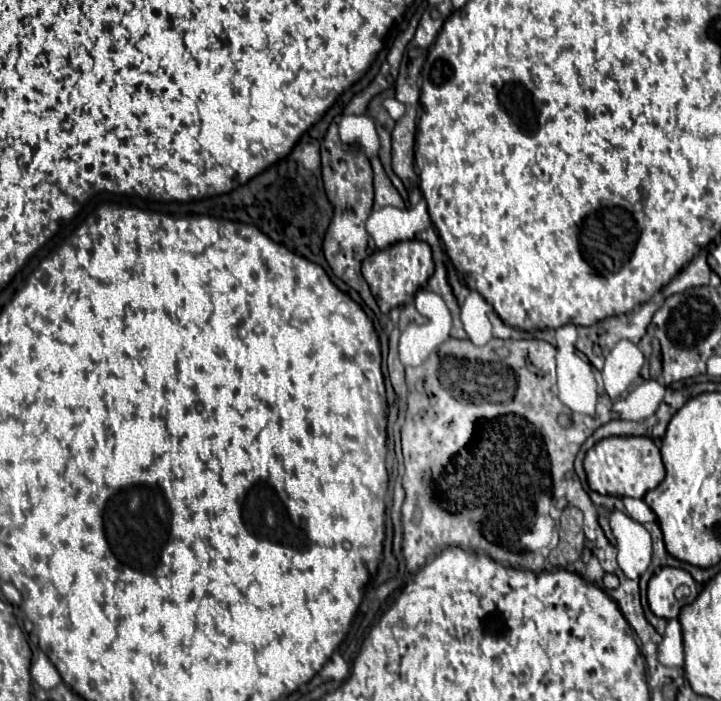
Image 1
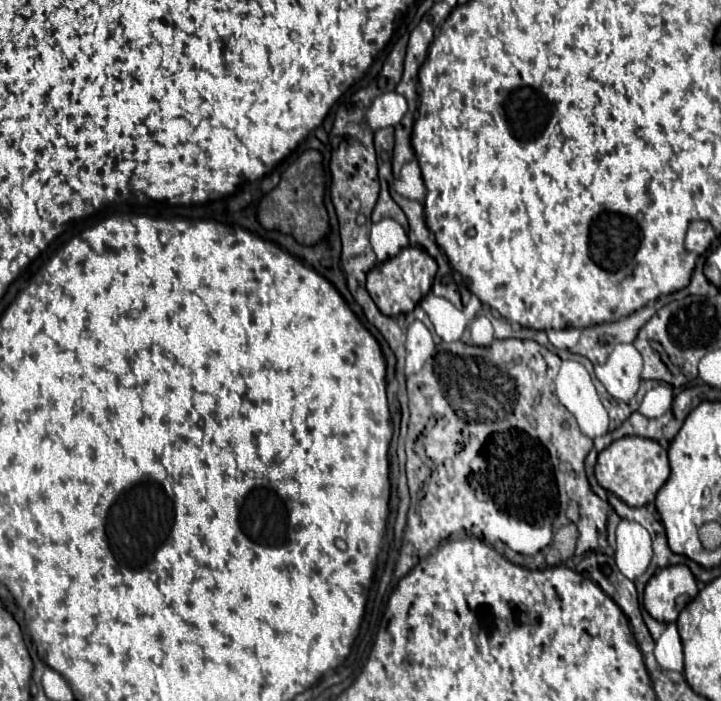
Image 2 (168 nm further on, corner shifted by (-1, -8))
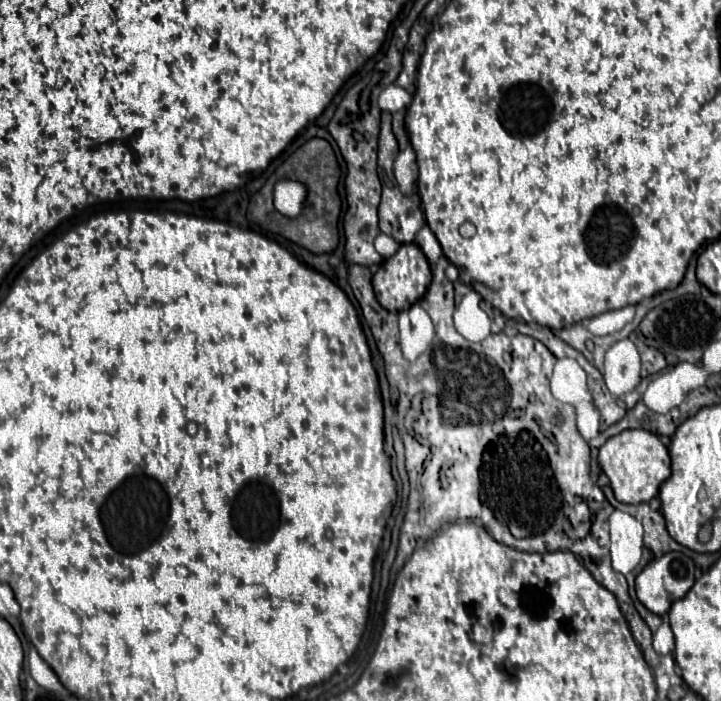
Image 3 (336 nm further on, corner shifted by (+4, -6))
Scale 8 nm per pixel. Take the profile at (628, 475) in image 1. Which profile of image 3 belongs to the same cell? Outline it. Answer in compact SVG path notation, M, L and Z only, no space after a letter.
M626 429L610 437L598 455L602 473L610 479L610 487L620 503L648 503L658 495L660 485L670 477L670 457L668 449L662 445L660 437L644 429Z

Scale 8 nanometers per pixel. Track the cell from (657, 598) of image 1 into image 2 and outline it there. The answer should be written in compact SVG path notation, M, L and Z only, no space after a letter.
M671 565L659 569L645 585L643 605L649 615L661 623L677 619L677 597L687 593L691 599L697 597L697 581L687 565Z

